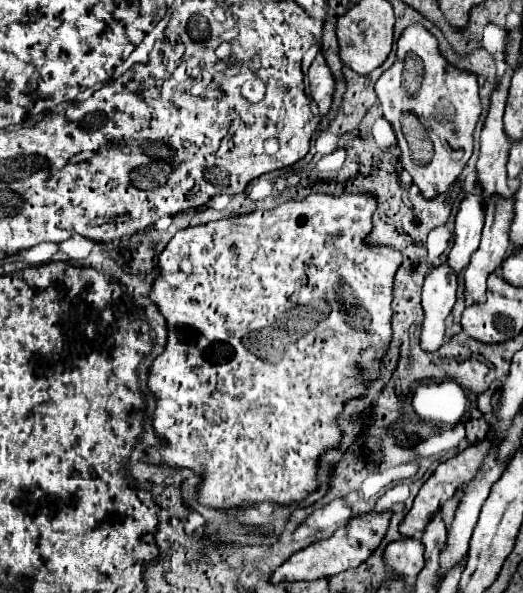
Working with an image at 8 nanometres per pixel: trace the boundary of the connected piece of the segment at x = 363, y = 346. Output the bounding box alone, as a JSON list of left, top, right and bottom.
[148,195,402,507]

